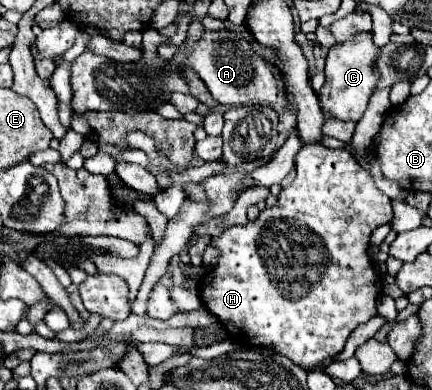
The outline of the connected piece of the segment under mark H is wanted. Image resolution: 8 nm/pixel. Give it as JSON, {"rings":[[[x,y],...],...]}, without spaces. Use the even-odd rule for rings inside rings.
{"rings":[[[304,145],[300,149],[300,153],[296,155],[296,171],[298,171],[296,179],[292,181],[292,185],[288,185],[280,191],[278,203],[274,207],[266,207],[264,211],[260,211],[260,217],[256,221],[248,221],[246,225],[232,225],[232,227],[224,229],[218,237],[212,237],[212,245],[220,251],[218,263],[198,281],[198,291],[200,291],[202,305],[212,315],[216,315],[216,319],[224,325],[224,329],[228,331],[228,337],[236,345],[240,345],[240,347],[266,347],[272,353],[284,355],[290,361],[294,361],[294,365],[308,371],[312,367],[322,365],[326,359],[334,359],[344,349],[350,333],[358,325],[366,323],[368,319],[372,319],[376,315],[376,301],[382,295],[382,279],[378,281],[378,273],[374,269],[374,261],[368,255],[368,247],[370,247],[372,229],[392,221],[392,201],[376,187],[370,171],[360,167],[346,149],[328,149],[324,145]]]}

